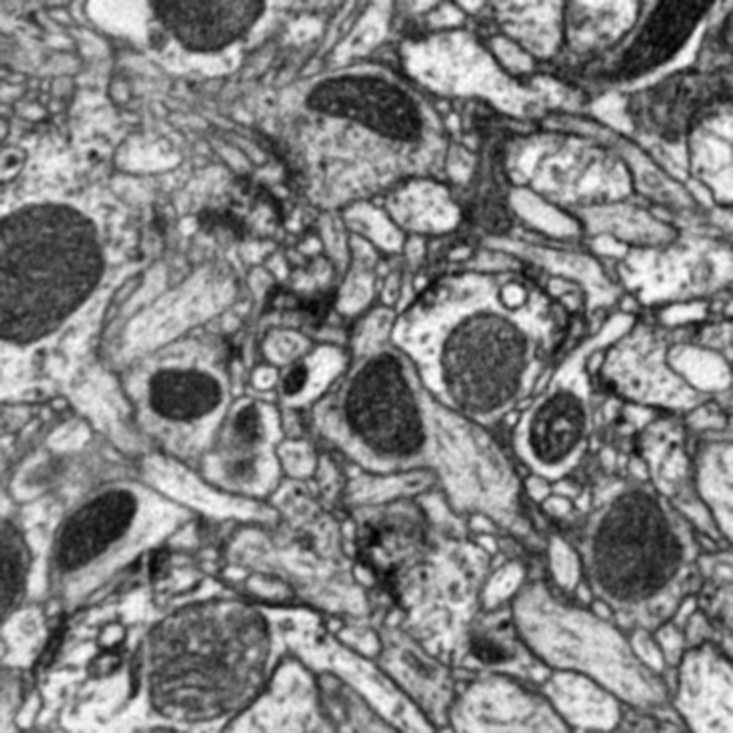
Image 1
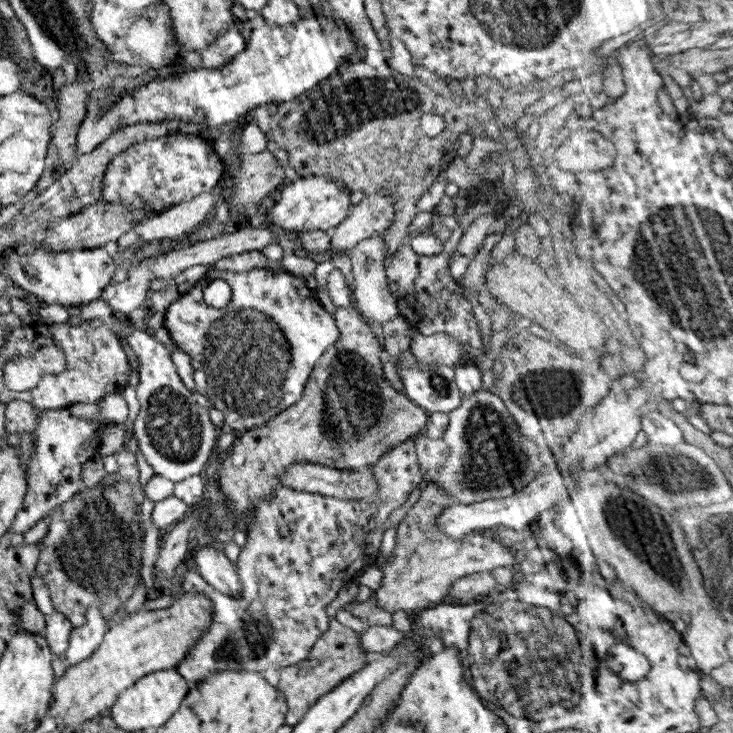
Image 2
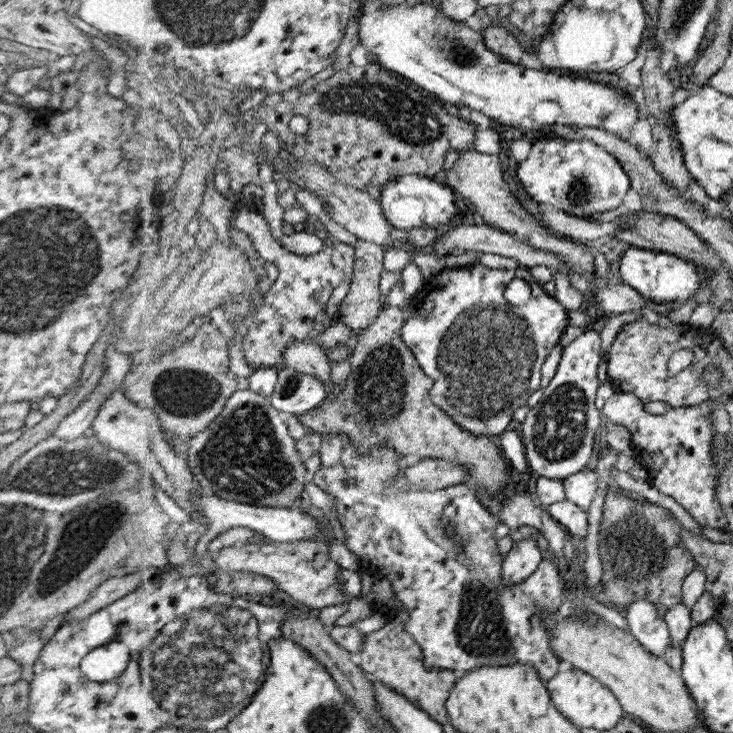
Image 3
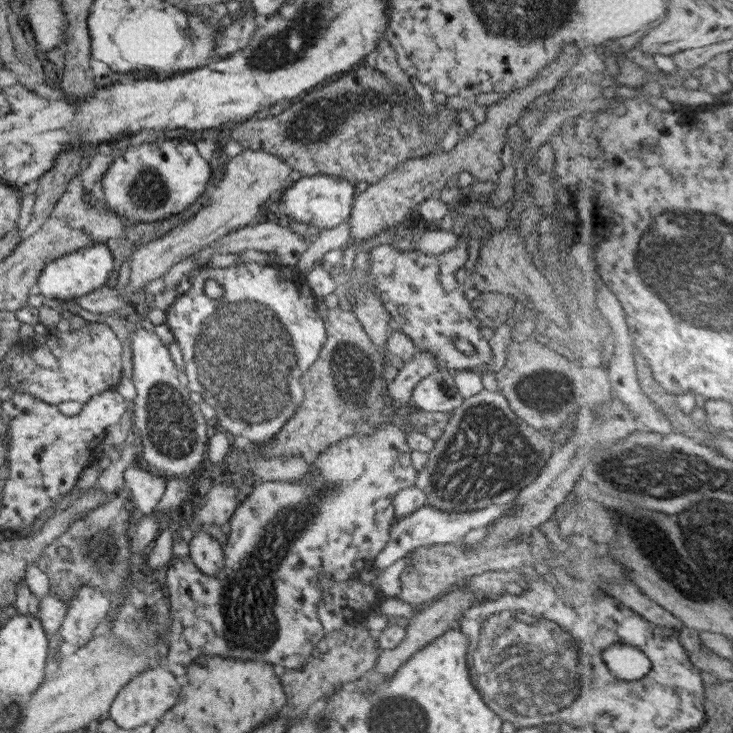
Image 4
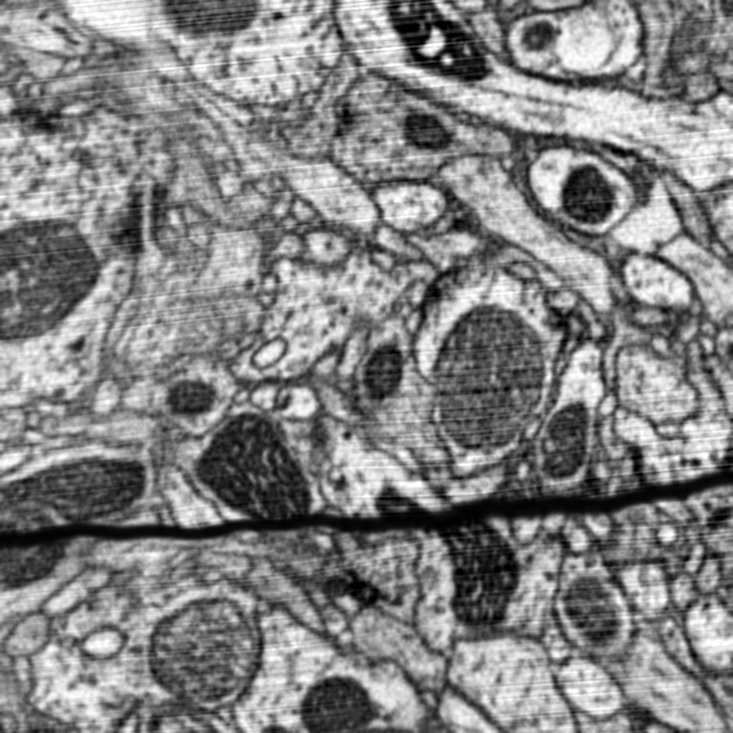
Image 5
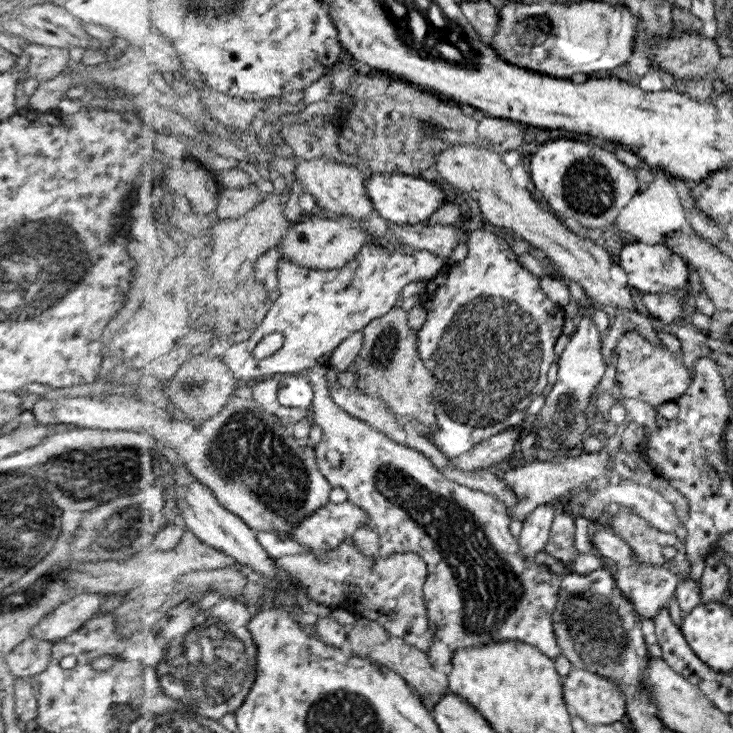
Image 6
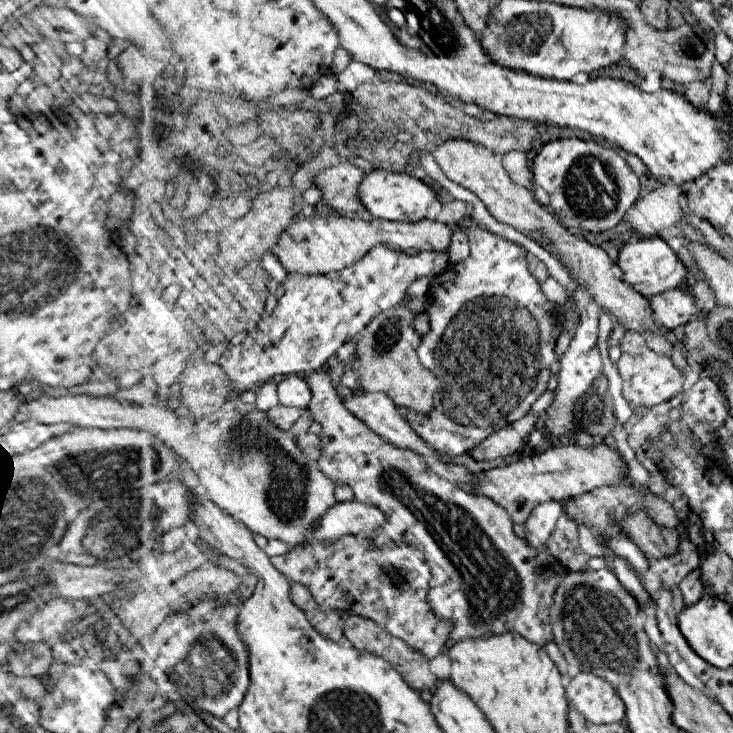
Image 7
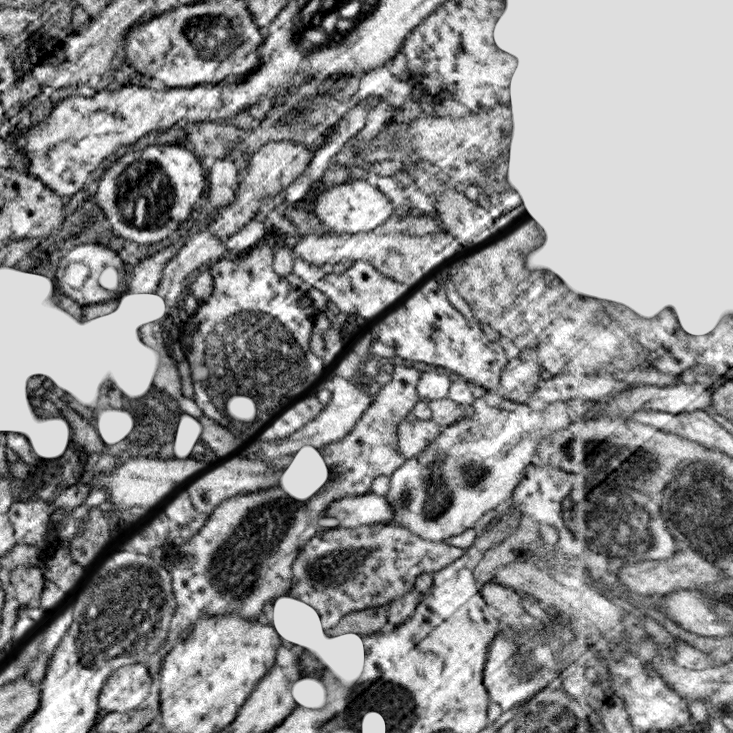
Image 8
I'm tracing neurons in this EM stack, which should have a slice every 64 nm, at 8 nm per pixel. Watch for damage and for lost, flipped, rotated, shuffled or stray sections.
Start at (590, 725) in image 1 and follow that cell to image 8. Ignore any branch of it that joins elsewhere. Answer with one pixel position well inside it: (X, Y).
(125, 690)

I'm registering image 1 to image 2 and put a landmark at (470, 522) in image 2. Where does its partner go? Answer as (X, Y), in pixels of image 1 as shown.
(262, 522)

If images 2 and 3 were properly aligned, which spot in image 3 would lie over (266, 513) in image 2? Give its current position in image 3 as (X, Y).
(466, 513)

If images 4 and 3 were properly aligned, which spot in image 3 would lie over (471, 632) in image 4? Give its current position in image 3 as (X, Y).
(261, 632)

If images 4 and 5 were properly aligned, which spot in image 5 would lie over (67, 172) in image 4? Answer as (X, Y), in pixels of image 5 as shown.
(666, 181)

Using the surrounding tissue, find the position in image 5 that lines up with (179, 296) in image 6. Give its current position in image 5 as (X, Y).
(180, 304)

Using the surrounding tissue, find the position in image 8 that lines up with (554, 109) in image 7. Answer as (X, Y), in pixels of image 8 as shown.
(183, 115)

